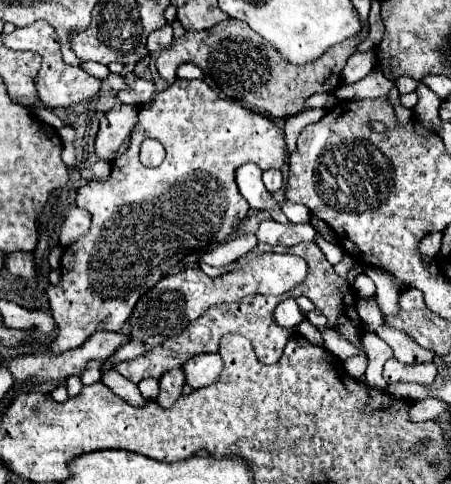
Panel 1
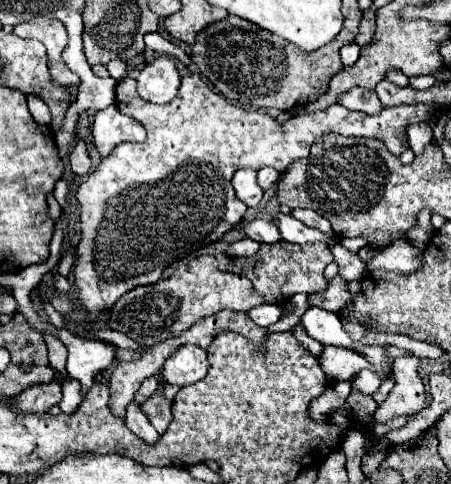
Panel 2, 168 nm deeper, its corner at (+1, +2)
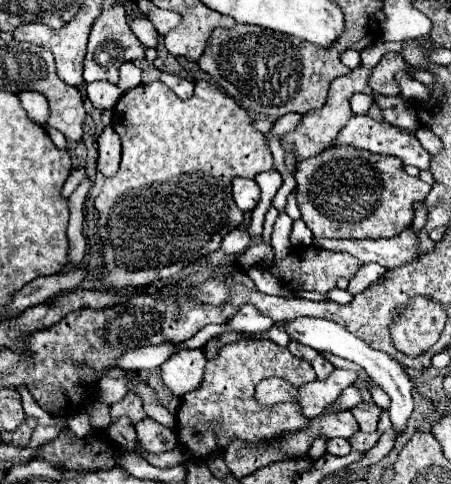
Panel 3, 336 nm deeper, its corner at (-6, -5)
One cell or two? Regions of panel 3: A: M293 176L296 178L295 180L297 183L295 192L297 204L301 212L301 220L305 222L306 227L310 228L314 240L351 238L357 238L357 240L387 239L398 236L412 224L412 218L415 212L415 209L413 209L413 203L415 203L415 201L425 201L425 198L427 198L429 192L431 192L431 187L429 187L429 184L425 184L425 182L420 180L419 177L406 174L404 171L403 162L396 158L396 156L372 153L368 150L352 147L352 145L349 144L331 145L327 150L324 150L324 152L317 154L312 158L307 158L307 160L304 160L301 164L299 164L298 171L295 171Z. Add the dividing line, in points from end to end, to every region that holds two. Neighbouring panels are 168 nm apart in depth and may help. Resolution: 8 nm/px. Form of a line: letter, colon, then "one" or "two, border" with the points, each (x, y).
A: one

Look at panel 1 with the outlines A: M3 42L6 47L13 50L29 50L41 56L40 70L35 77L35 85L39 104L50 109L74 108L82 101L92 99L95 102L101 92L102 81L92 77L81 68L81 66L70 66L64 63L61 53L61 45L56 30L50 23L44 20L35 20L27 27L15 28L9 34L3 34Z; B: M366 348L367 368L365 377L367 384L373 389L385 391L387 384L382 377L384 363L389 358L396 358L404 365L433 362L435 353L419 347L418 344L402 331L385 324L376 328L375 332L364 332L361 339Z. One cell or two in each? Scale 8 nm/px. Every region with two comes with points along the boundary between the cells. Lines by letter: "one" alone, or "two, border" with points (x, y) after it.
A: one
B: two, border (375, 331), (391, 348), (393, 355)

